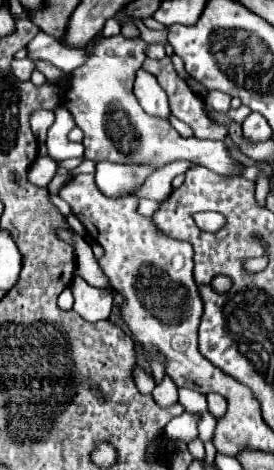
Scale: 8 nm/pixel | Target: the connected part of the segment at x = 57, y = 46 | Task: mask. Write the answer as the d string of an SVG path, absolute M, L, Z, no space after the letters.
M41 30L25 48L27 48L27 58L31 62L45 60L63 72L71 72L73 68L85 62L85 50L62 46L53 36Z

